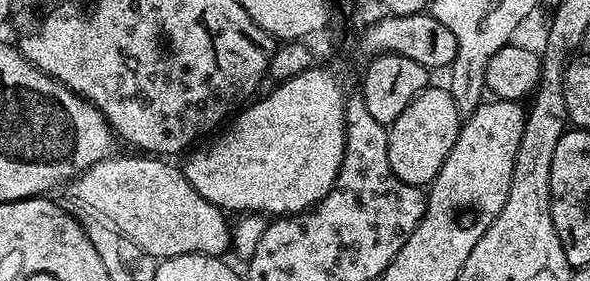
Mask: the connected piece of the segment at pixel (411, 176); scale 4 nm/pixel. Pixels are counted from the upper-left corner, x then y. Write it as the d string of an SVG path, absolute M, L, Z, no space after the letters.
M424 87L387 128L389 166L395 177L406 184L430 185L445 158L449 158L453 142L457 142L460 123L461 109L455 104L454 95L446 87Z

